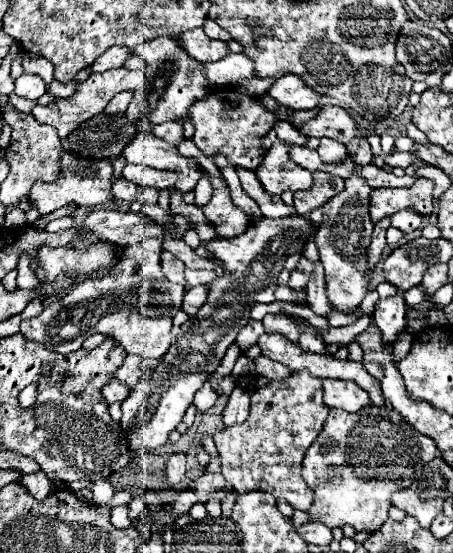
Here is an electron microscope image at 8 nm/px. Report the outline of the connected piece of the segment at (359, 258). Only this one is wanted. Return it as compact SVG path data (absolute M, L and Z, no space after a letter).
M354 172L348 176L344 182L358 182L358 188L346 188L342 194L336 198L328 200L322 206L322 222L320 228L314 236L316 248L320 252L320 262L326 272L326 294L332 304L336 304L336 310L348 314L352 312L368 292L368 278L366 278L366 268L368 268L368 248L370 248L370 238L372 238L372 228L374 222L370 218L370 202L348 202L346 194L370 194L372 188L368 182Z

